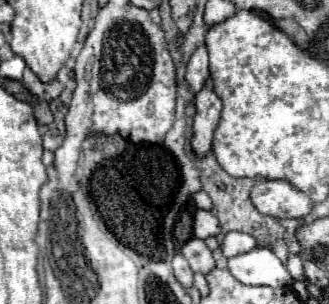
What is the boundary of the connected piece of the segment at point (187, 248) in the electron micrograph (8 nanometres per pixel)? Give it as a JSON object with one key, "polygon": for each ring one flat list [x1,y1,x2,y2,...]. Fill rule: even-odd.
{"polygon":[[190,238,190,240,180,248,180,252,182,252,182,256,188,260,192,272,208,274,208,272,214,268,212,250,204,244,204,240]]}

